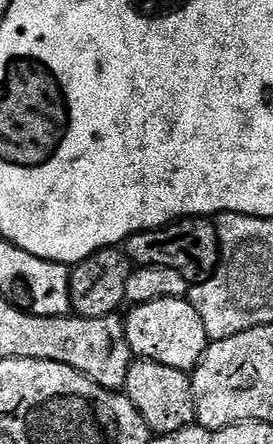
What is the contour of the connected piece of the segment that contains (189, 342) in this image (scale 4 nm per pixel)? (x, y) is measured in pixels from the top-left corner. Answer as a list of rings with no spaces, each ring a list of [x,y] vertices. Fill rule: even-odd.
[[[167,297],[159,301],[139,303],[130,306],[128,310],[129,315],[126,314],[124,316],[125,332],[134,356],[141,359],[149,359],[153,363],[167,365],[171,369],[179,369],[186,373],[192,372],[201,364],[203,353],[209,348],[211,340],[207,329],[203,329],[203,321],[199,318],[199,313],[195,313],[195,309],[190,305],[188,298],[176,299],[175,297]]]

